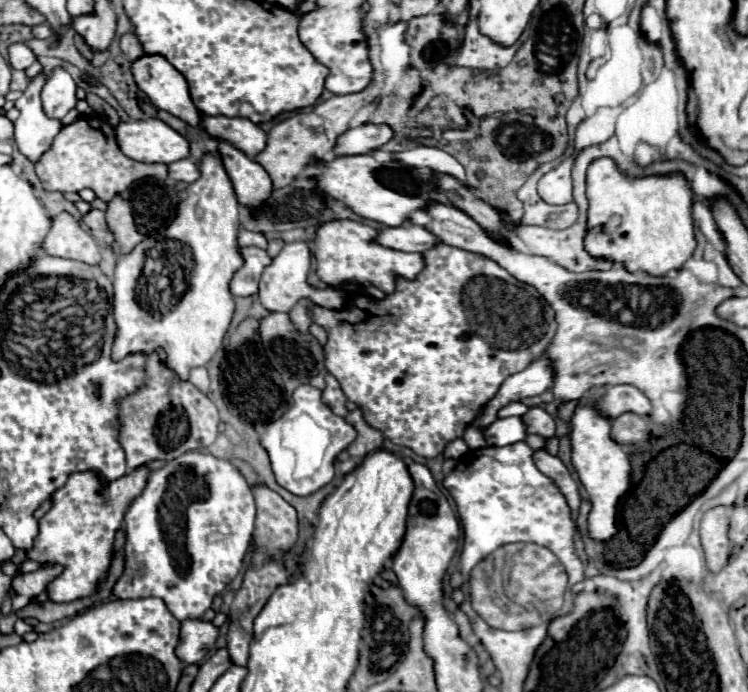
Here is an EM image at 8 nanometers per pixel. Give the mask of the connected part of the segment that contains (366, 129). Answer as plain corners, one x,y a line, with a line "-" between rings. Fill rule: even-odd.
362,124
358,128
350,128
338,138
334,154
366,154
372,148
382,148
386,142
392,140
392,136
394,130
386,124

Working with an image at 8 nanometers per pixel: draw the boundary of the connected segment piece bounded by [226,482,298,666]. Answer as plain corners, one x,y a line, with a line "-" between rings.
256,482
252,486
252,494
256,498
256,526
252,534
254,542
254,552
252,552
252,562
250,568
244,572
244,582
240,590
234,596
234,602
230,604
230,628
228,628
228,652
230,660
236,666
246,666
248,662
248,646
252,642
252,622
258,616
258,612
264,608
268,598
278,586
284,586
290,576
284,566
284,556
286,552
296,544
298,540
298,512
292,504
288,504
278,492
270,490
264,482

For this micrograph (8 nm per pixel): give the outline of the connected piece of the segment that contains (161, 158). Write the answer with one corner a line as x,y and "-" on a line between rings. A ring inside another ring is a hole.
158,118
120,122
116,138
128,158
146,164
170,164
190,156
186,138

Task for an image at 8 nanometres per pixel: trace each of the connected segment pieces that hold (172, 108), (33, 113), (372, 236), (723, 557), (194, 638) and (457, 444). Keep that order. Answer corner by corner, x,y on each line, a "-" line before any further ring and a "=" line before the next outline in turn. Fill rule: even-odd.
144,54
144,56
140,56
138,60
132,62
132,76
134,76
136,86
150,98
150,102
156,108
166,110
166,112
182,118
184,122
192,124
194,128
198,128
200,118
198,118
196,106
190,100
186,78
178,70
174,70
174,66
170,66
170,62
166,62
166,58
162,58
160,54
=
36,74
22,96
16,100
16,108
20,110
20,118
14,122
14,142
18,150
30,160
38,162
46,150
50,150
50,142
54,142
58,130
62,128
60,120
46,118
42,110
42,82
46,82
46,74
=
330,220
318,224
314,234
314,248
318,250
318,276
326,284
338,288
342,282
356,282
356,284
374,284
382,292
394,290
394,278
404,276
408,280
416,278
416,274
424,268
422,254
408,254
392,248
384,248
376,244
378,230
358,224
354,220
=
712,508
704,514
700,524
700,540
710,572
720,572
730,560
728,540
728,508
=
184,620
180,630
180,642
176,646
176,656
184,664
200,664
206,654
214,648
218,638
218,628
212,622
=
454,440
454,442
450,442
448,446
446,446
446,450
442,452
442,456
444,456
444,460
446,458
460,458
460,456
464,456
468,452
468,446
466,446
466,442
464,440

